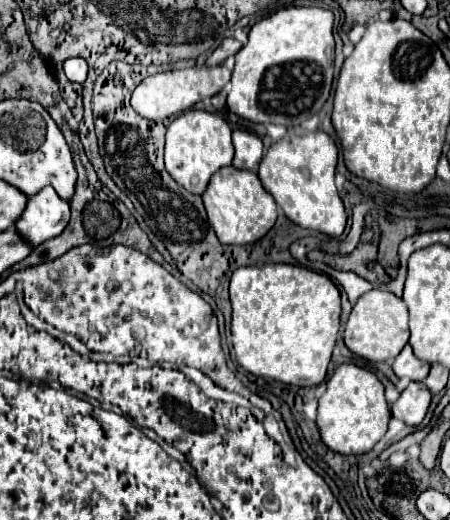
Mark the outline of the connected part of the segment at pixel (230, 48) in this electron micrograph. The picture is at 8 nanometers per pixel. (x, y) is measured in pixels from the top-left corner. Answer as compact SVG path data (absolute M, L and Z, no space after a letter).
M224 39L224 41L212 51L212 55L206 59L206 65L218 65L218 63L224 63L224 59L230 57L230 55L234 55L240 47L242 47L240 41L236 41L236 39Z

